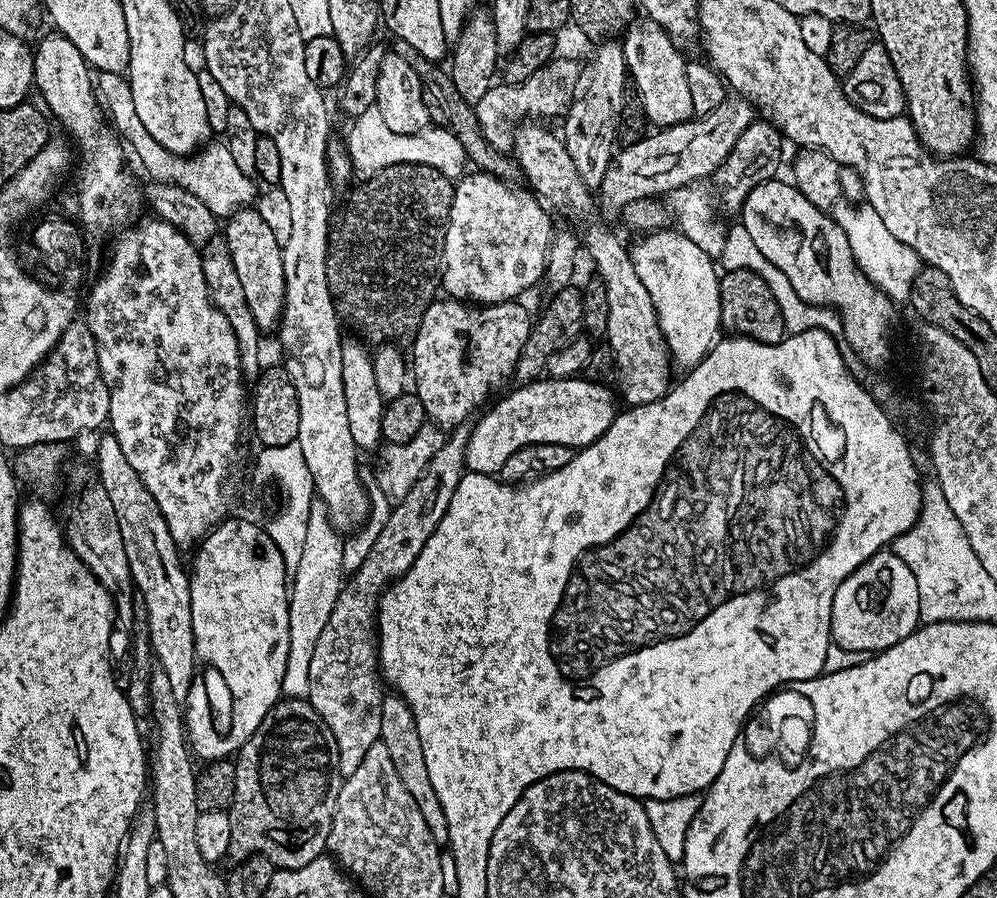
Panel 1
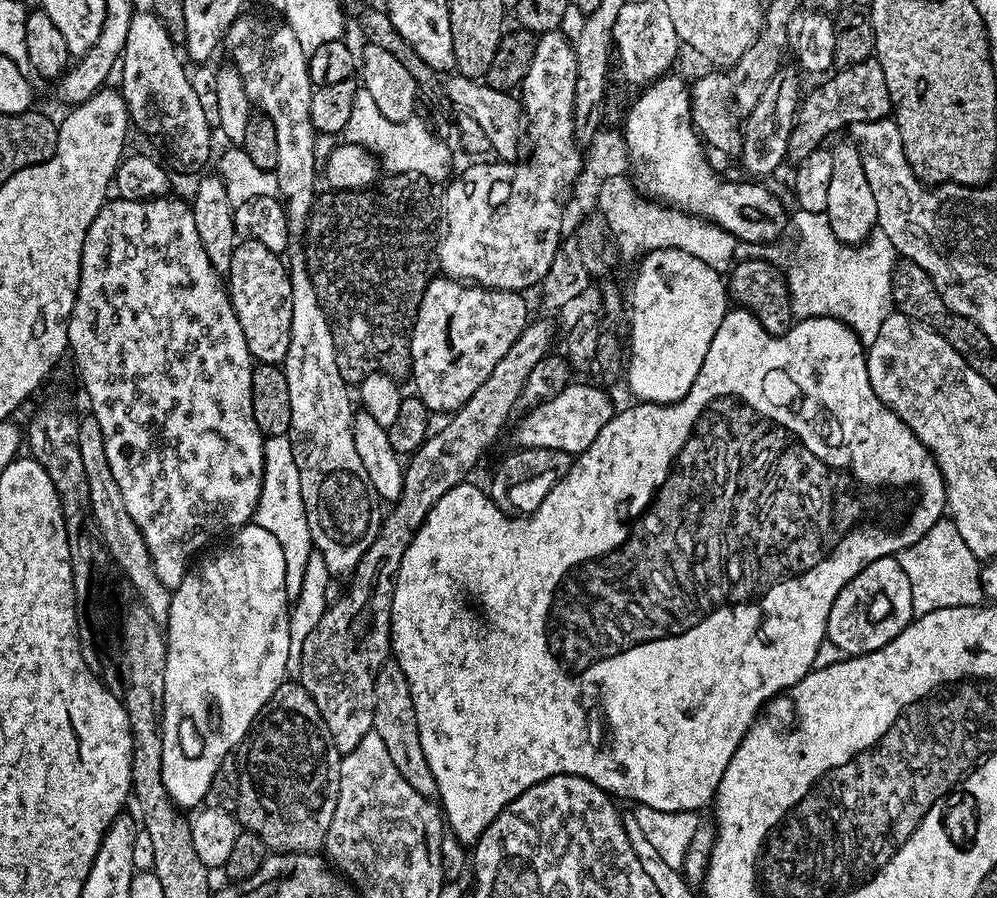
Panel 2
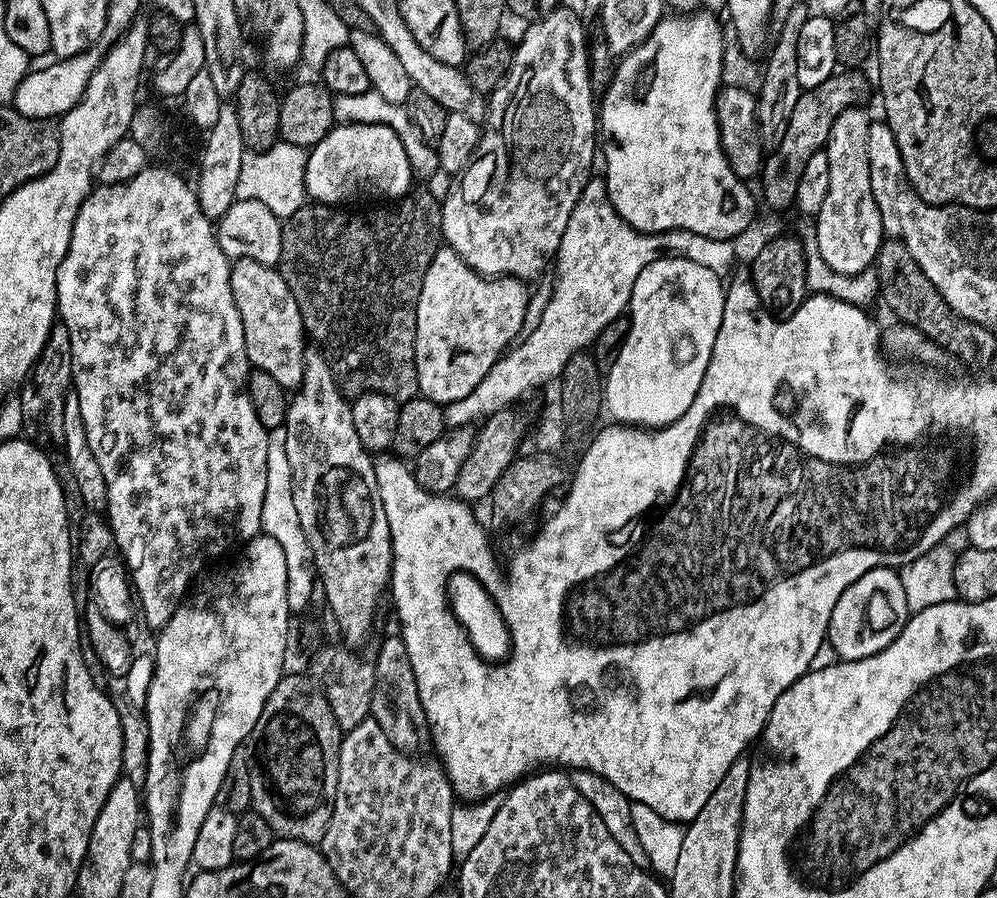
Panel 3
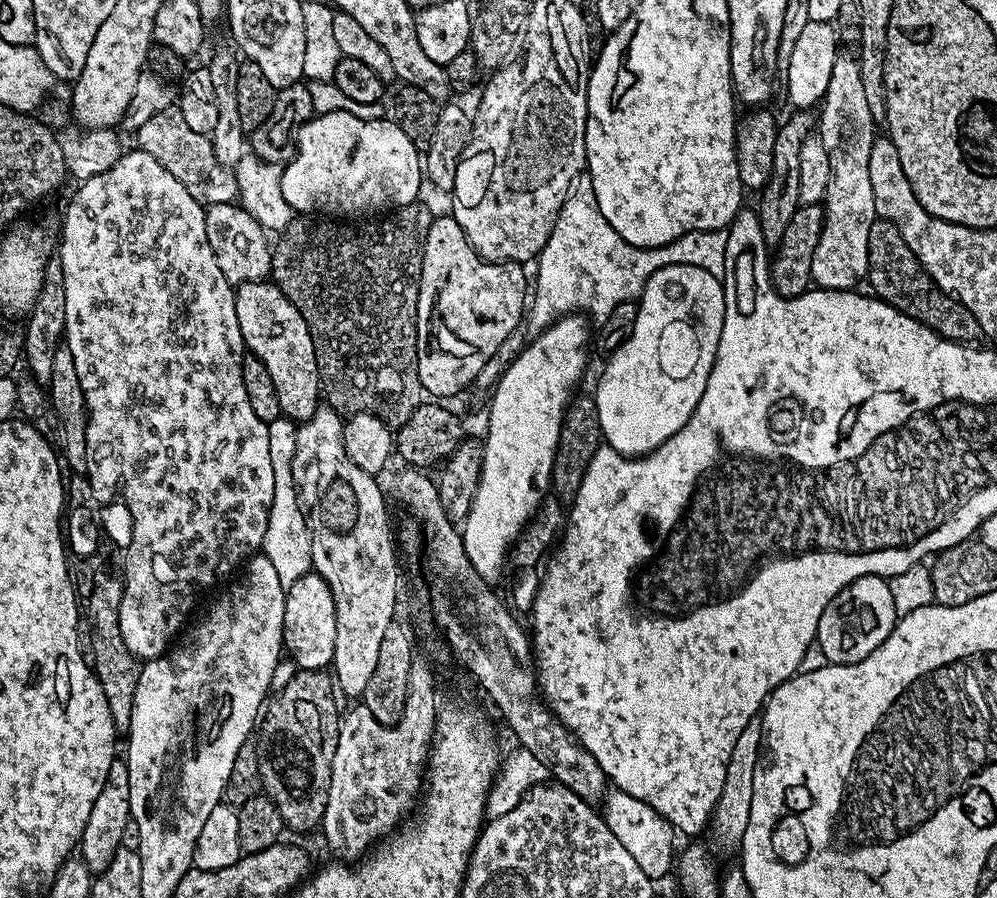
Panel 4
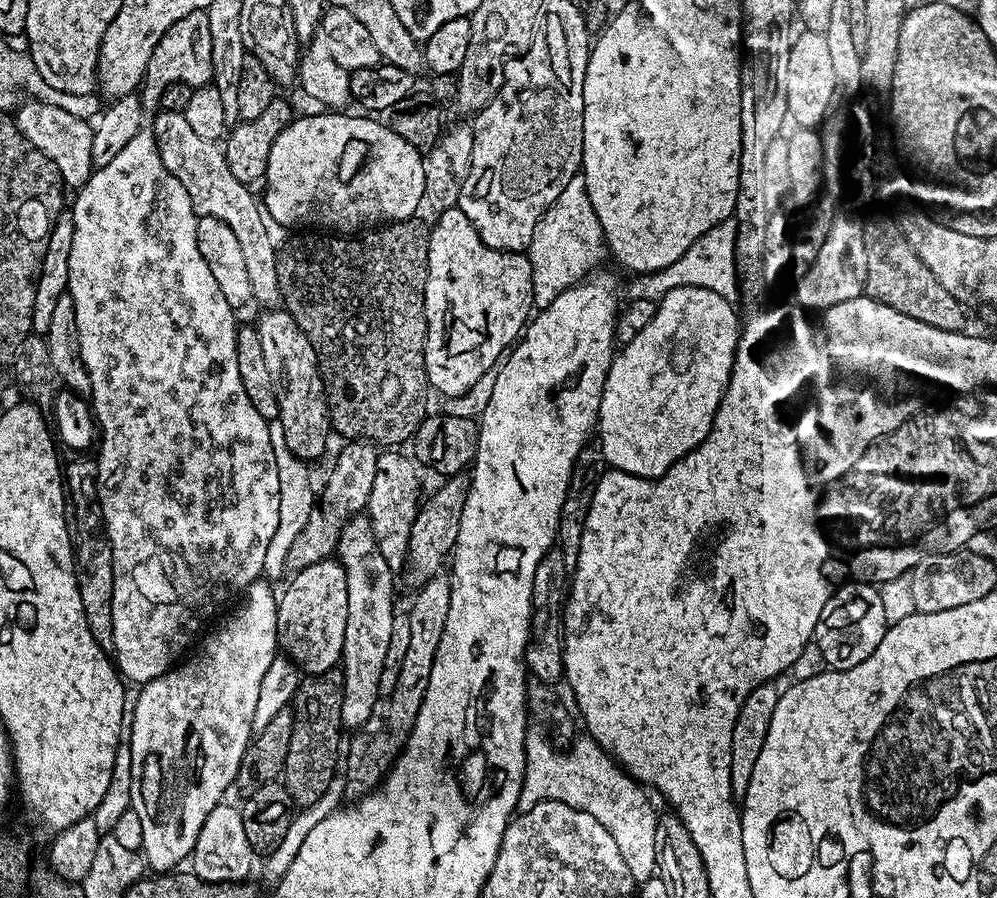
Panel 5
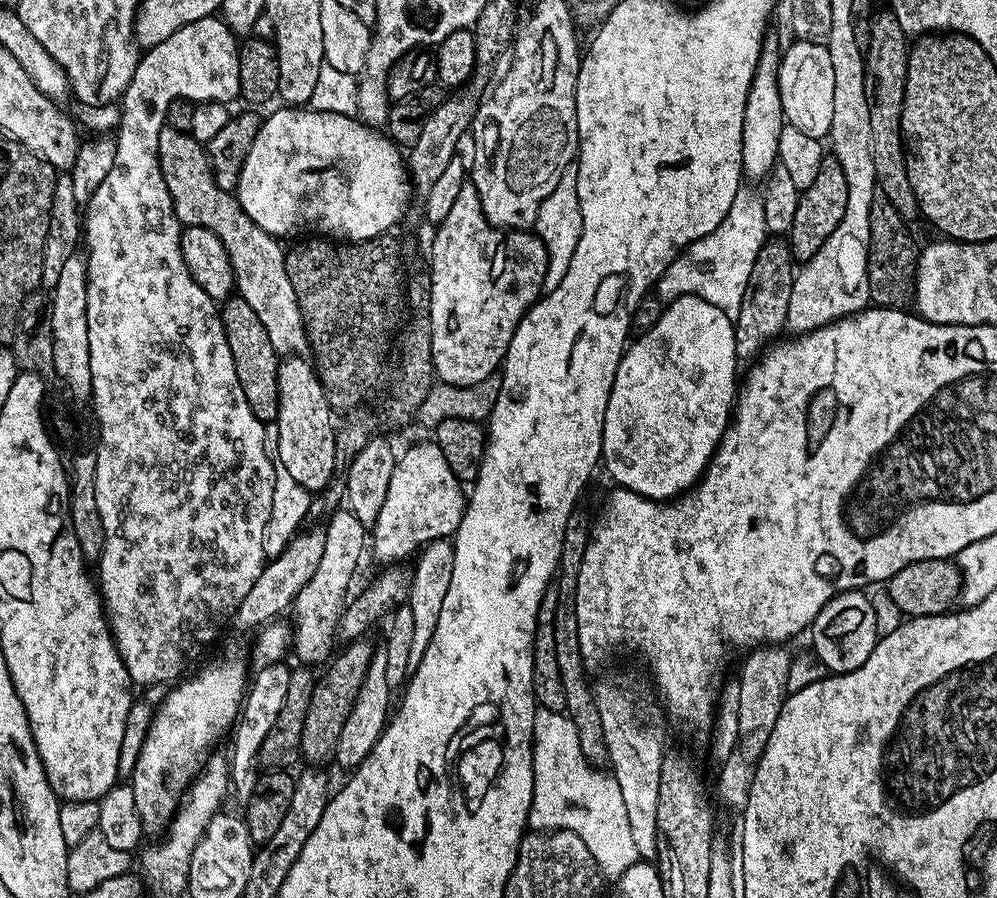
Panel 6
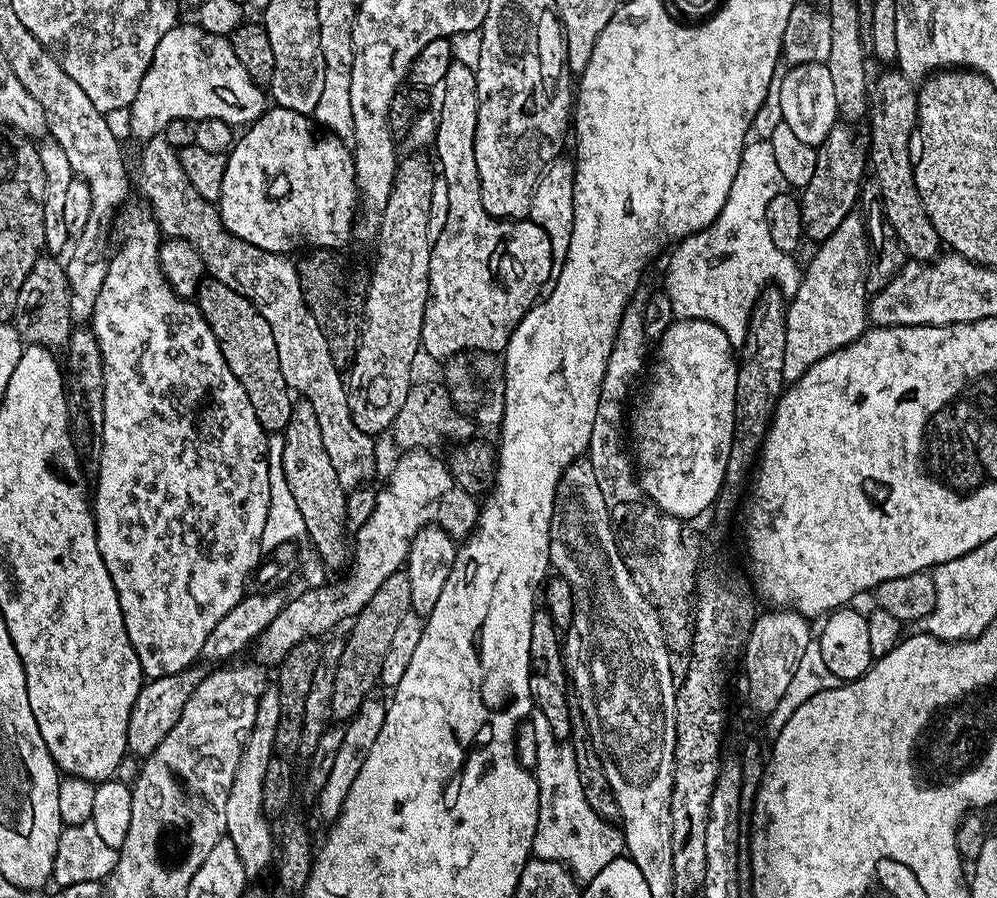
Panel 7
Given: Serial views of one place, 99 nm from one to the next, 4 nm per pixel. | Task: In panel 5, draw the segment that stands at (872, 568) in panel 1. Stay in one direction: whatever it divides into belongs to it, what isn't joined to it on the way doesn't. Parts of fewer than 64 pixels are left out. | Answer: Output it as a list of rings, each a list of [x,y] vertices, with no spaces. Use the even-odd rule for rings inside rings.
[[[845,582],[833,591],[826,606],[822,606],[814,642],[818,650],[822,650],[822,658],[829,669],[845,672],[874,654],[889,627],[879,587],[868,582]]]

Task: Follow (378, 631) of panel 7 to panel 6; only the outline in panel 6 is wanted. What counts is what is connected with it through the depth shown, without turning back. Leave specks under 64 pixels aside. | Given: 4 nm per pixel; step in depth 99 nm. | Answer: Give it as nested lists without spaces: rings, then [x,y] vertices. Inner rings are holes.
[[[368,638],[351,641],[345,648],[348,648],[345,652],[337,651],[331,657],[330,663],[324,668],[329,667],[324,677],[321,675],[317,679],[314,694],[310,698],[310,710],[306,710],[306,727],[302,729],[300,754],[312,766],[327,765],[327,760],[331,761],[335,757],[338,734],[350,714],[354,698],[358,698],[358,690],[362,690],[362,678],[366,676],[372,661],[374,645]]]

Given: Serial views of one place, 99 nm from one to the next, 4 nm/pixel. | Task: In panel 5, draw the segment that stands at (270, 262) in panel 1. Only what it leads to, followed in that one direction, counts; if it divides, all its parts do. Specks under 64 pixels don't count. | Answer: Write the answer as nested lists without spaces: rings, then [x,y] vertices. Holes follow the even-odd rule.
[[[276,306],[261,312],[264,313],[254,326],[262,342],[266,367],[276,383],[280,407],[278,422],[284,431],[286,446],[300,460],[313,462],[323,454],[324,443],[330,437],[328,400],[324,397],[324,380],[320,377],[316,351],[314,346],[310,346],[310,338],[302,334],[298,322],[294,322],[294,318],[283,307]]]

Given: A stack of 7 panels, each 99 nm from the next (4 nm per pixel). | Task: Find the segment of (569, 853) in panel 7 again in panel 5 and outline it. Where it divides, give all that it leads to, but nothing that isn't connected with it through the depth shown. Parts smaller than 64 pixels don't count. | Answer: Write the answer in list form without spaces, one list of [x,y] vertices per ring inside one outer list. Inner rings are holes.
[[[532,726],[524,733],[524,780],[530,780],[530,788],[536,784],[538,790],[544,790],[544,784],[550,784],[554,800],[590,814],[590,818],[596,818],[610,832],[610,838],[618,842],[618,850],[622,850],[622,858],[626,858],[626,866],[630,868],[632,877],[637,882],[649,880],[658,868],[658,812],[652,809],[652,804],[648,801],[649,793],[591,736],[577,735],[571,741],[573,744],[569,752],[559,752],[548,741],[549,733],[543,727],[540,728]]]

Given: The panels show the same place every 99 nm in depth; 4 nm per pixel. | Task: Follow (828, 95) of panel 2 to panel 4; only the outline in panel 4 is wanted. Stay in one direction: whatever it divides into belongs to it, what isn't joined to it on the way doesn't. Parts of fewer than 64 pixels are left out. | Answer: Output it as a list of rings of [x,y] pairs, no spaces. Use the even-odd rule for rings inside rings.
[[[796,110],[788,121],[781,123],[776,129],[774,142],[774,166],[770,166],[770,178],[766,186],[759,189],[760,204],[756,208],[756,217],[760,220],[760,229],[764,241],[770,246],[779,244],[782,234],[786,234],[786,226],[790,226],[790,218],[801,208],[798,198],[798,162],[802,154],[802,146],[813,131],[814,116],[808,110]]]

